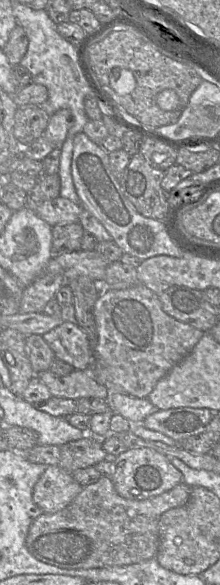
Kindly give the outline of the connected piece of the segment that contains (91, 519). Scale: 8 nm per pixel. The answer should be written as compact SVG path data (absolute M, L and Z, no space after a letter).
M107 476L82 488L64 509L57 513L43 513L30 525L26 537L28 551L39 561L63 569L93 569L125 566L155 558L159 548L159 519L166 511L184 506L190 498L191 488L181 482L172 489L144 500L128 500L115 490Z

